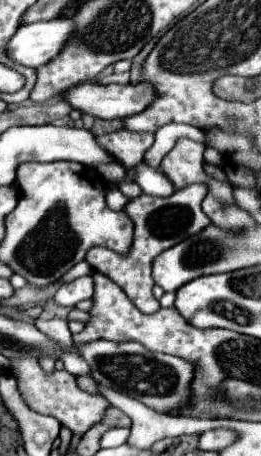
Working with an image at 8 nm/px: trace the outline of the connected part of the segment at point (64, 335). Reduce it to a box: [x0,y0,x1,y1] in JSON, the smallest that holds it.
[34,318,72,344]

